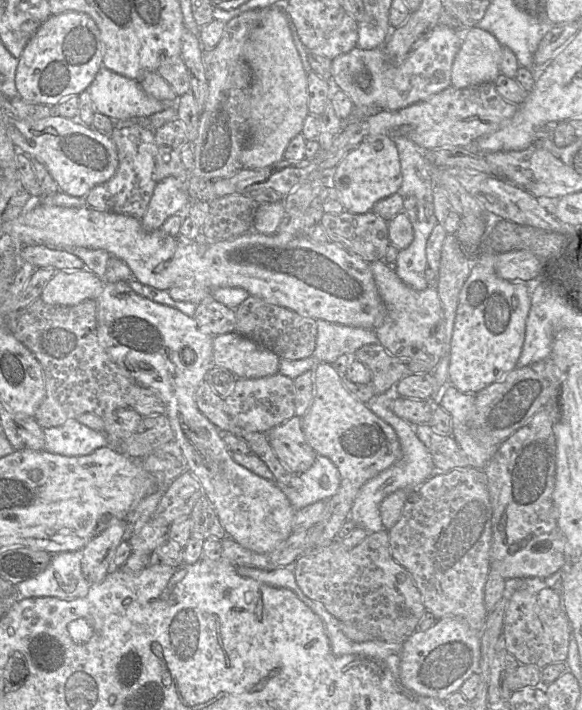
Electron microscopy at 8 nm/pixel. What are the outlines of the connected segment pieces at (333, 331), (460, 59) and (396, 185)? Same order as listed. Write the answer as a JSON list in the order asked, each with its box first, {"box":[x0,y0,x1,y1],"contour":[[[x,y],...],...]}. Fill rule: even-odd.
[{"box":[316,319,378,364],"contour":[[[317,319],[316,362],[333,364],[343,355],[353,356],[364,345],[378,343],[375,329],[352,327]]]},{"box":[451,26,503,89],"contour":[[[478,26],[460,33],[462,43],[452,64],[451,85],[463,89],[494,83],[501,74],[503,46],[493,34]]]},{"box":[327,135,401,214],"contour":[[[386,135],[365,139],[327,176],[327,183],[331,183],[338,190],[342,204],[348,212],[362,214],[371,211],[379,200],[397,193],[401,187],[401,165],[395,142]]]}]

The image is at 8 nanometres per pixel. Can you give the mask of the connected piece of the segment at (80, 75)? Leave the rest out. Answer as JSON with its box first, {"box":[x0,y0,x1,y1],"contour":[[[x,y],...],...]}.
{"box":[15,11,103,107],"contour":[[[67,11],[51,15],[36,31],[19,58],[15,84],[21,99],[56,107],[70,96],[79,96],[93,82],[103,64],[103,44],[95,21],[82,12]]]}

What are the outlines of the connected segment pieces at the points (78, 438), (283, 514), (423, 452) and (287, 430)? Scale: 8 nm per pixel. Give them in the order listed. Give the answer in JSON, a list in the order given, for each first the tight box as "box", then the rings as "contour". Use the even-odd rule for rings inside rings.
[{"box":[44,419,109,456],"contour":[[[76,419],[63,425],[44,429],[45,451],[64,456],[83,456],[96,449],[109,446],[108,437],[91,429]]]},{"box":[95,281,296,553],"contour":[[[105,281],[103,290],[95,300],[97,336],[100,345],[112,361],[125,370],[135,383],[153,389],[162,398],[166,406],[165,415],[174,432],[174,440],[185,457],[187,469],[199,481],[204,495],[210,501],[226,531],[226,536],[255,553],[266,553],[276,548],[291,535],[296,510],[275,481],[268,481],[233,460],[223,440],[223,434],[199,411],[195,402],[197,388],[205,380],[207,372],[215,366],[214,336],[203,332],[194,317],[187,316],[177,308],[137,294],[126,281]],[[184,348],[190,348],[195,353],[195,360],[191,364],[182,361],[181,354]]]},{"box":[349,390,436,533],"contour":[[[389,390],[383,394],[375,394],[367,403],[367,406],[370,406],[372,412],[394,429],[402,450],[401,458],[390,467],[369,479],[361,487],[354,500],[349,520],[356,523],[358,527],[364,528],[368,533],[379,532],[385,529],[379,510],[380,503],[385,497],[398,489],[405,489],[408,491],[415,490],[436,473],[432,455],[416,436],[413,428],[414,426],[397,416],[389,408],[389,401],[395,397],[400,396],[398,396],[394,390]]]},{"box":[267,415,317,475],"contour":[[[294,415],[267,433],[277,458],[294,475],[307,471],[317,455],[305,438],[301,419]]]}]

